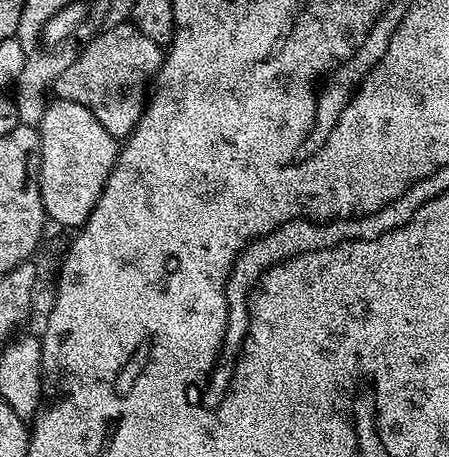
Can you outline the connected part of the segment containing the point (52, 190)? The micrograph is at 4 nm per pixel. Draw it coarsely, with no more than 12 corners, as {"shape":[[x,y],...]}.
{"shape":[[49,100],[40,190],[49,222],[85,225],[118,141],[82,107]]}

